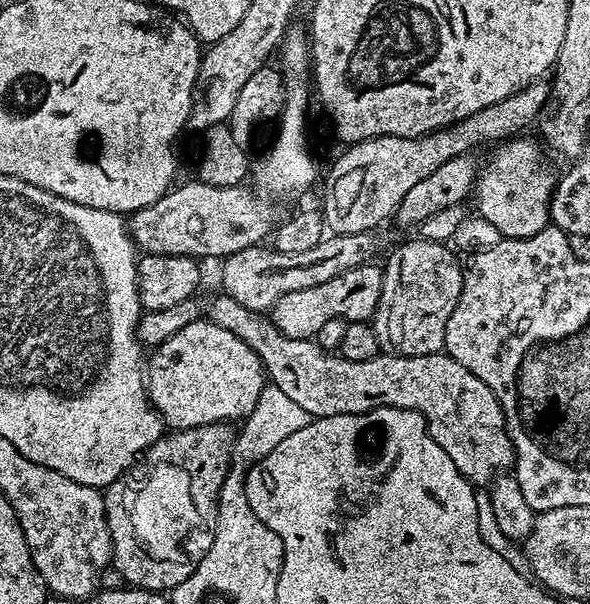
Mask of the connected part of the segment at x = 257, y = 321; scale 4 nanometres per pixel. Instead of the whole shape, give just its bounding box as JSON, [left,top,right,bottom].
[208,292,514,486]

